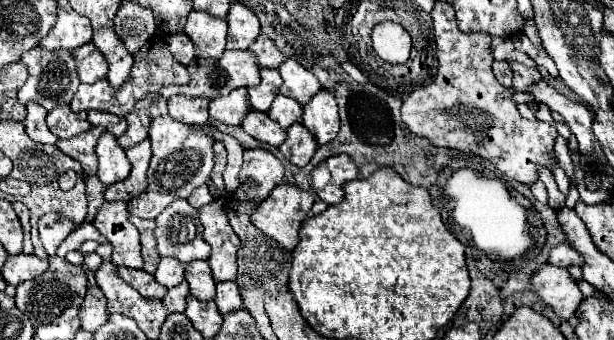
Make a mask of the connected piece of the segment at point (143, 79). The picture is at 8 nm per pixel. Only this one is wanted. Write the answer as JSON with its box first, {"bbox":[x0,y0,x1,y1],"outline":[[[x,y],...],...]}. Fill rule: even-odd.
{"bbox":[71,37,189,117],"outline":[[[153,37],[153,41],[145,43],[145,47],[141,47],[139,53],[135,55],[135,65],[133,65],[127,81],[119,89],[113,89],[111,85],[107,85],[107,79],[101,79],[93,85],[81,83],[73,101],[71,101],[71,111],[77,113],[77,111],[97,109],[97,111],[107,111],[107,113],[113,113],[119,117],[126,117],[127,113],[133,111],[135,103],[139,99],[143,99],[145,95],[149,95],[151,91],[160,92],[163,87],[170,84],[185,85],[185,83],[189,83],[187,69],[171,57],[163,37]],[[151,55],[153,55],[153,59],[151,59]]]}

